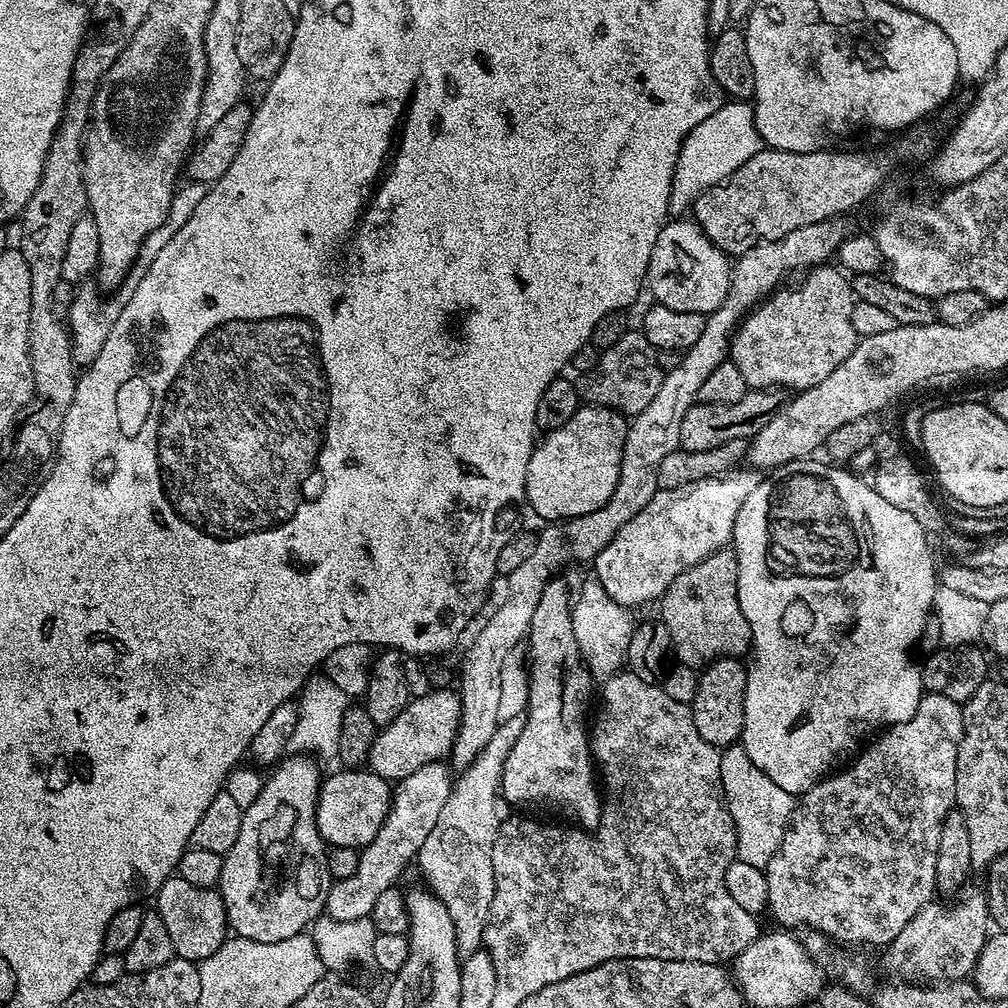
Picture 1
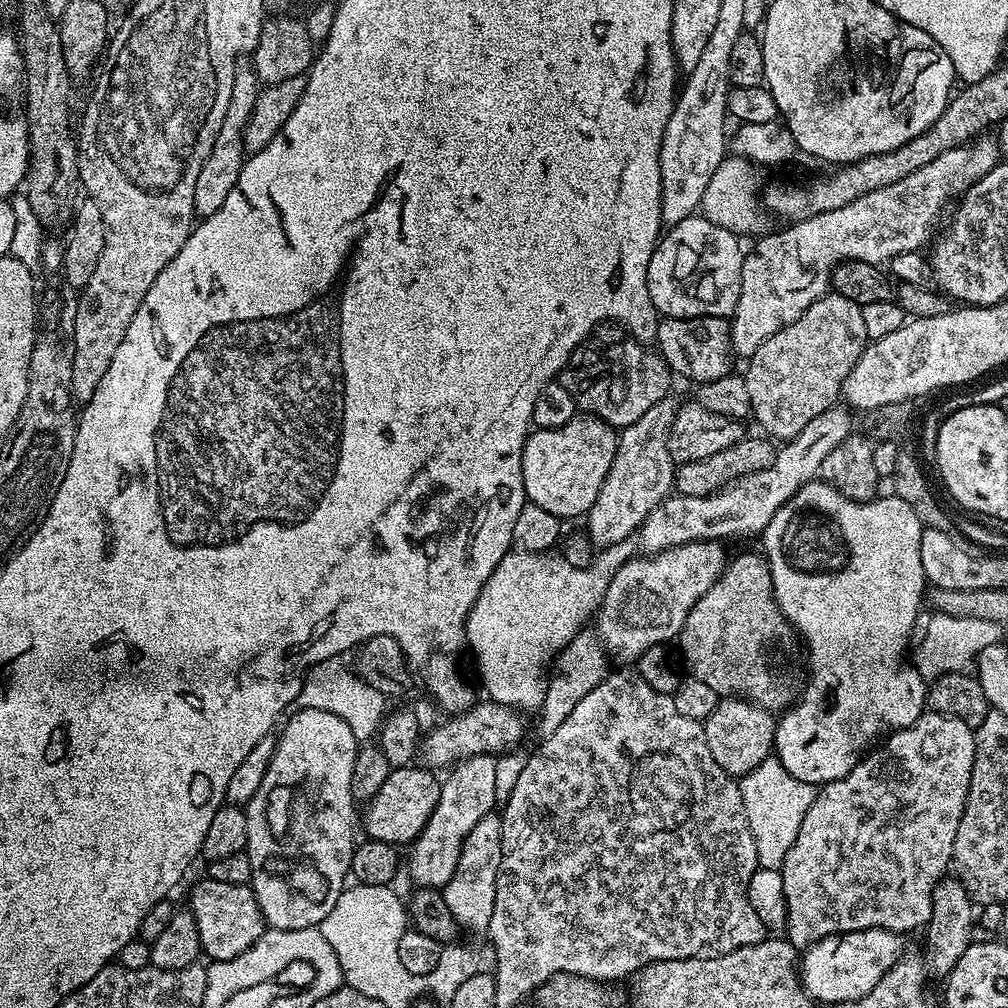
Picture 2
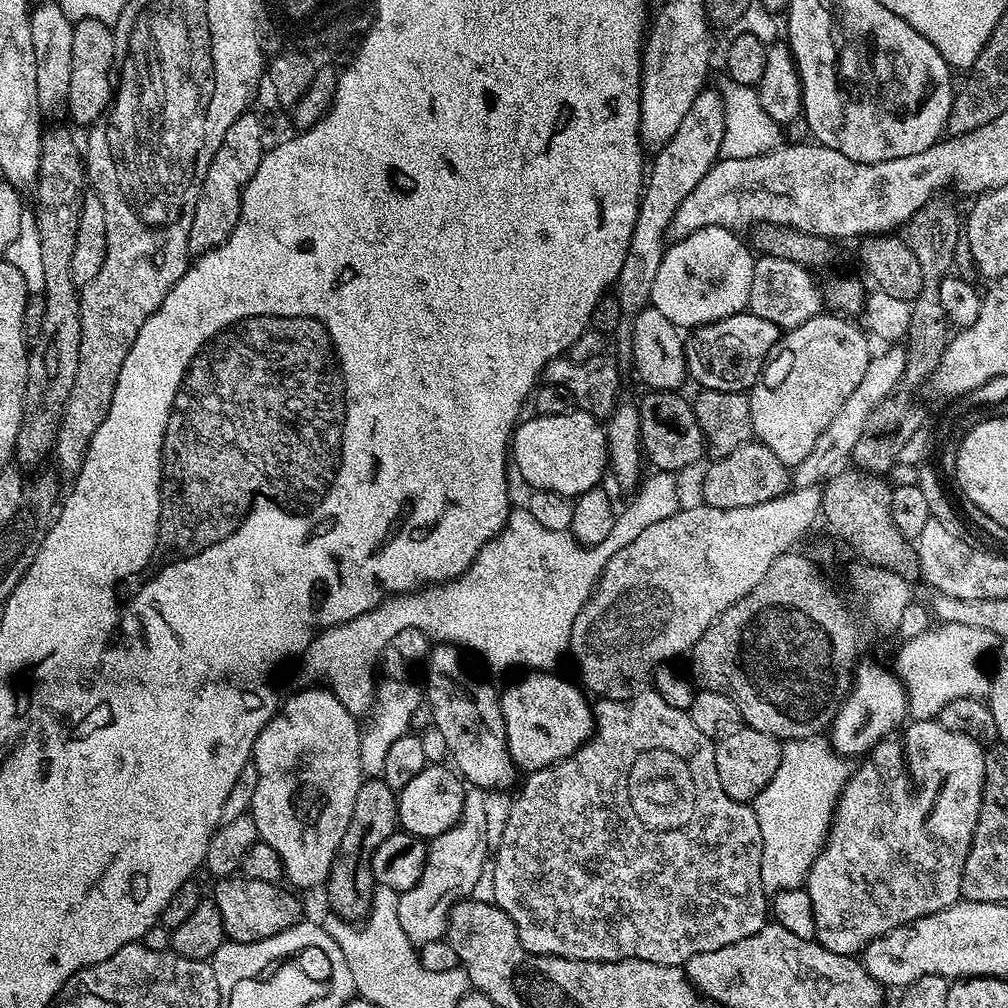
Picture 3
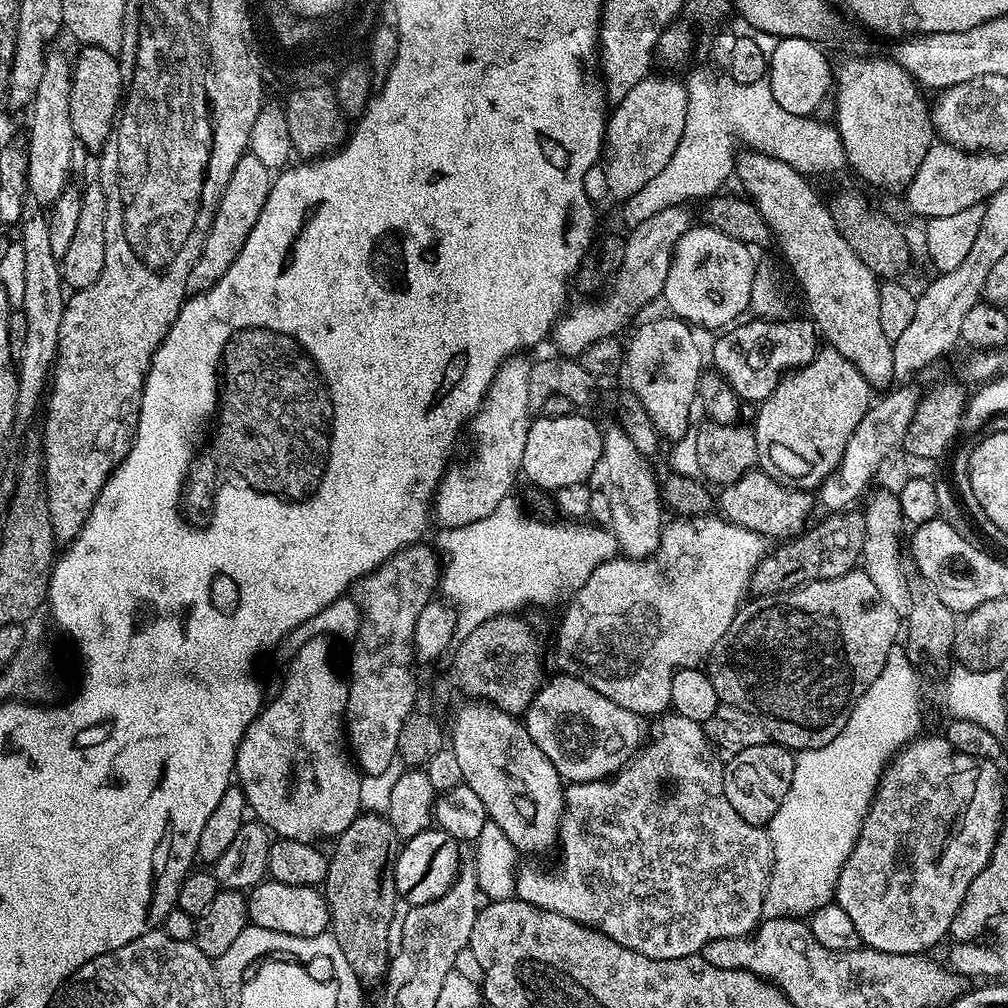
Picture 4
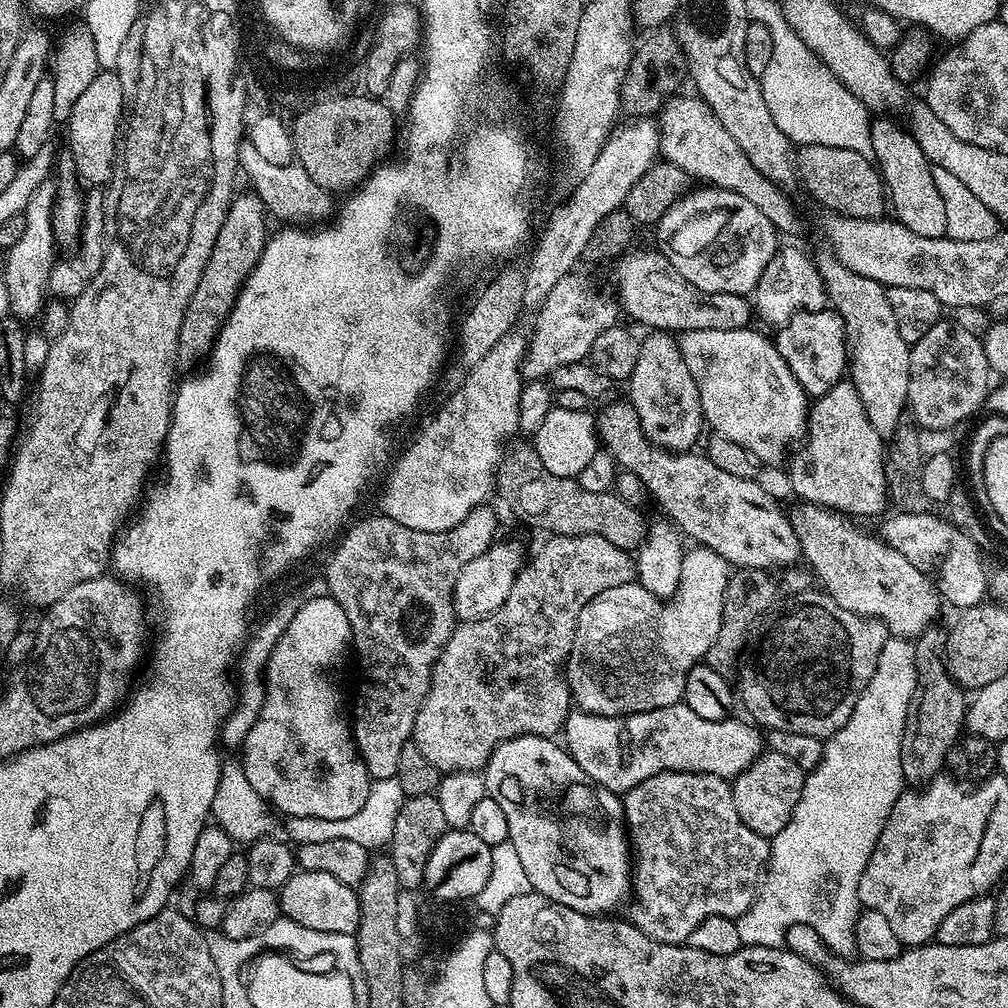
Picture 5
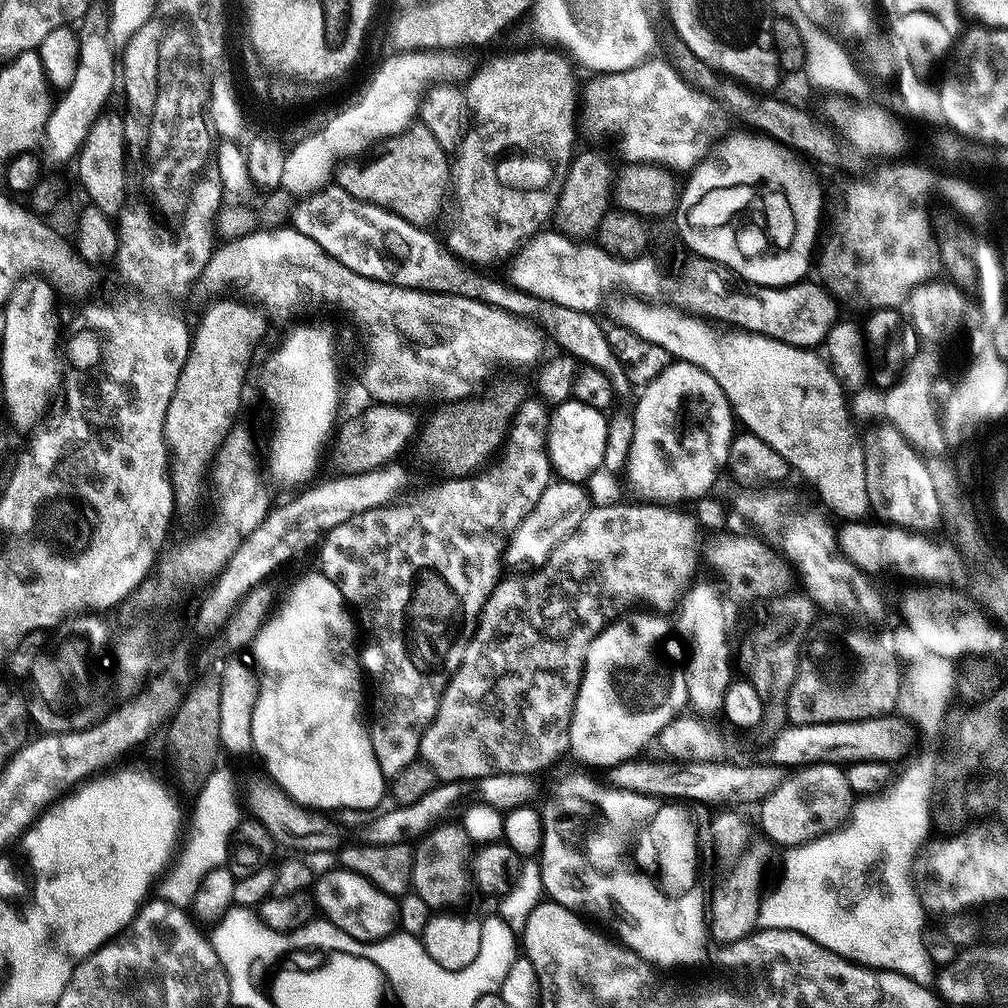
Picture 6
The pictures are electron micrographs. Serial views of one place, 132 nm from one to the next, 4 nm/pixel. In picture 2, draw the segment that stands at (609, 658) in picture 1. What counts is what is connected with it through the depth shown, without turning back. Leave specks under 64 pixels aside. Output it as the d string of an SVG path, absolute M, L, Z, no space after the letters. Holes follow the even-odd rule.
M581 629L575 638L564 647L553 663L553 672L549 677L547 692L538 712L540 715L538 728L543 737L553 733L570 716L570 711L574 710L578 702L590 694L595 686L601 684L609 673L608 663L610 660L607 652L599 635L593 629Z

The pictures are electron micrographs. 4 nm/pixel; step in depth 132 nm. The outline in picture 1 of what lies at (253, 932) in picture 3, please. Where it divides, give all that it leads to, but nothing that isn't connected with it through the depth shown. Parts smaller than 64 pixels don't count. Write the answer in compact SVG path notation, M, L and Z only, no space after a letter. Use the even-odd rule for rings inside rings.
M173 874L154 893L155 900L154 910L162 918L179 959L199 962L222 947L226 939L226 915L224 899L216 888L190 886L186 878Z

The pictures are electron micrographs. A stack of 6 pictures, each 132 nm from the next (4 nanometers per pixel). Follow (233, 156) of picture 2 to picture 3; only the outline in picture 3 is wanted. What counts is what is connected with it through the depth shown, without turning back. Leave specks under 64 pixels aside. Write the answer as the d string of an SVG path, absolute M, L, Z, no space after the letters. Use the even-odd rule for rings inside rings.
M252 110L244 112L234 122L234 126L226 130L226 138L222 138L222 146L218 146L218 154L214 154L210 170L206 170L202 190L194 206L194 222L190 222L188 250L193 257L202 256L211 248L224 244L234 226L238 226L244 187L250 178L254 178L266 151L266 143L260 137L264 128L254 113Z

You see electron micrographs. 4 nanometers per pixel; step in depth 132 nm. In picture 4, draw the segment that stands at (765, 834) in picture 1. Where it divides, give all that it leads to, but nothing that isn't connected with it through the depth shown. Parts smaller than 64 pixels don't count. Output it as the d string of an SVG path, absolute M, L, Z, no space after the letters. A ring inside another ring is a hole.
M892 651L886 658L886 666L882 666L882 674L870 682L866 694L862 694L862 698L858 698L853 706L850 718L846 726L842 726L838 738L826 742L826 746L821 748L805 748L796 756L790 790L786 790L782 806L778 806L778 814L774 814L774 818L766 825L774 850L772 876L768 880L764 899L764 916L767 919L808 918L820 907L833 903L842 866L854 850L868 807L872 804L877 786L884 779L886 769L892 763L892 757L909 740L921 735L920 684L916 678L915 666L907 651Z

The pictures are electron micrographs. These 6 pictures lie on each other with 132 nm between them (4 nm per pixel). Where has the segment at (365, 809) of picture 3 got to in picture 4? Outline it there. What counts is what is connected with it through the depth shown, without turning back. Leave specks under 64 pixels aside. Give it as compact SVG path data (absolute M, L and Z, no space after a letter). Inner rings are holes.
M365 811L363 814L356 817L354 822L350 822L350 826L346 826L346 830L340 835L335 837L334 843L336 844L330 851L328 856L328 873L322 885L324 900L328 904L328 916L330 919L330 934L338 942L338 946L342 946L342 954L346 954L346 962L350 962L350 966L356 970L356 976L360 979L361 985L368 986L368 984L379 985L385 979L388 966L390 963L390 948L388 952L388 943L393 943L394 940L394 921L396 916L396 904L398 905L398 897L396 894L396 883L394 882L394 874L392 873L392 866L394 863L394 847L392 843L397 843L398 837L394 826L390 826L387 815L377 814L375 812Z

